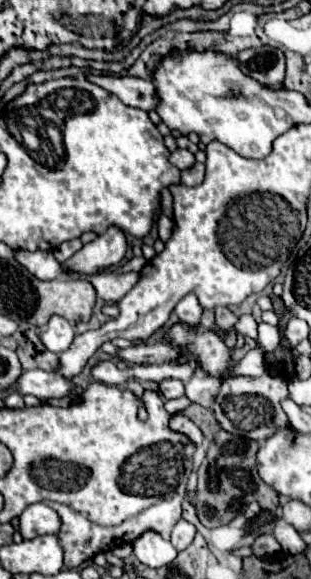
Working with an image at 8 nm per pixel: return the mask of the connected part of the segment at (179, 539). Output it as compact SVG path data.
M179 520L177 526L171 533L171 543L176 550L183 550L187 544L191 544L193 536L196 534L196 527L185 520Z

